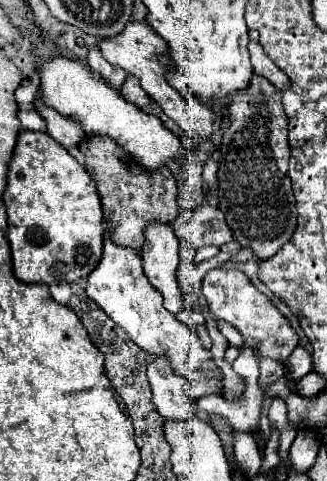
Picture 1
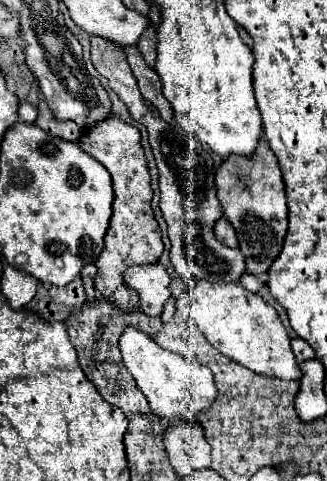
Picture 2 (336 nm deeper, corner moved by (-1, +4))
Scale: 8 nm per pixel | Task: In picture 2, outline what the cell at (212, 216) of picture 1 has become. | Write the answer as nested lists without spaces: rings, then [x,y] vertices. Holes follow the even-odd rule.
[[[220,218],[214,226],[214,236],[216,240],[220,240],[222,244],[230,246],[230,248],[238,248],[238,240],[236,240],[236,232],[232,228],[232,224],[228,224],[226,218]]]

